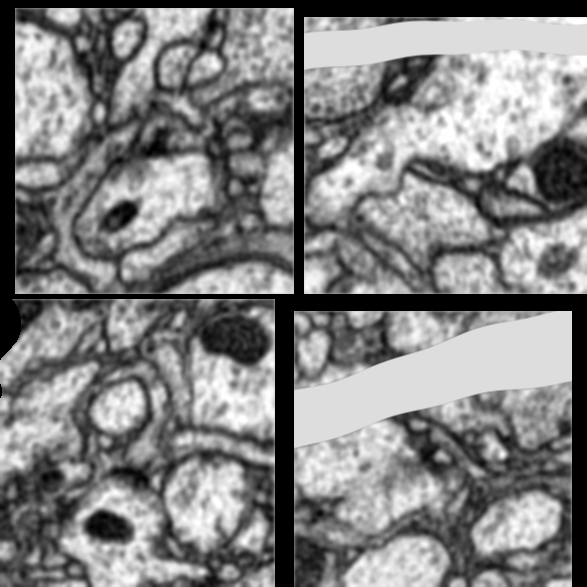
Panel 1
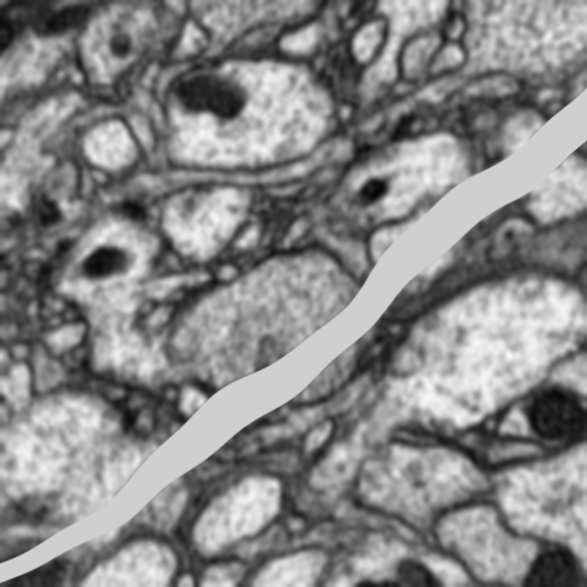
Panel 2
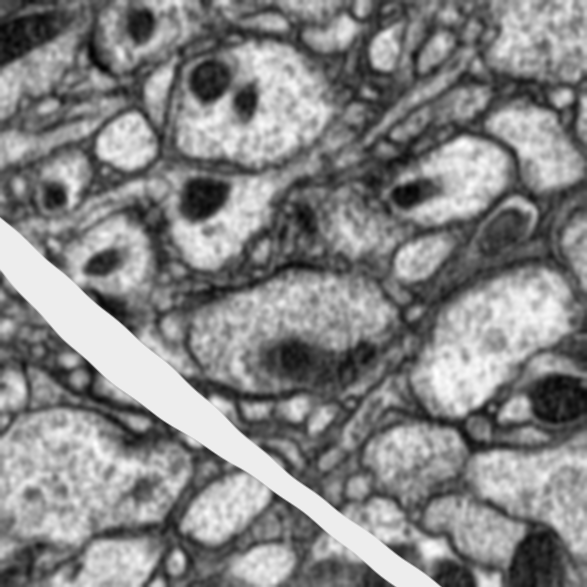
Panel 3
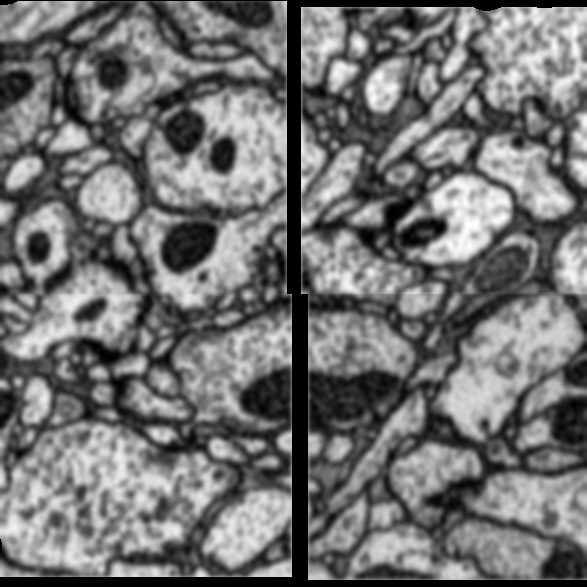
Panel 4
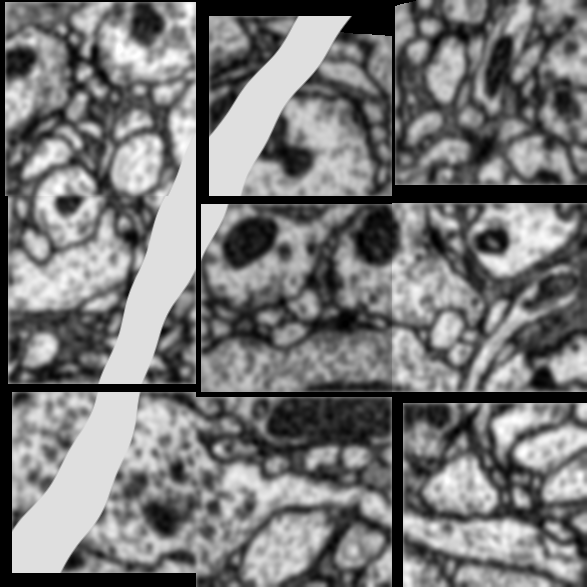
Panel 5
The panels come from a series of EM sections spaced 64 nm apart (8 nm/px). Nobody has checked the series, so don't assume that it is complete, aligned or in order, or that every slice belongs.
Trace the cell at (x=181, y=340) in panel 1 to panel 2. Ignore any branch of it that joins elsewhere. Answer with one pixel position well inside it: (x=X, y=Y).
(x=134, y=95)

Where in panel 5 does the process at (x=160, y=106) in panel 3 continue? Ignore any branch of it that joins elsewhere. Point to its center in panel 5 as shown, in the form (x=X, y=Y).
(x=167, y=94)

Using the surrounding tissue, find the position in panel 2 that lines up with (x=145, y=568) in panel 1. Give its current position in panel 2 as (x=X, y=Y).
(x=145, y=290)

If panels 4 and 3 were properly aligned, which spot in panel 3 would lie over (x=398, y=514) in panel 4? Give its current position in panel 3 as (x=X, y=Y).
(x=374, y=487)

